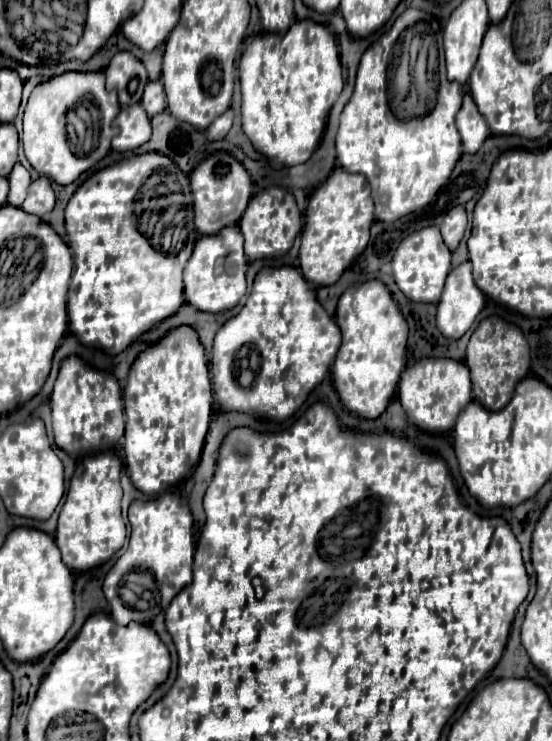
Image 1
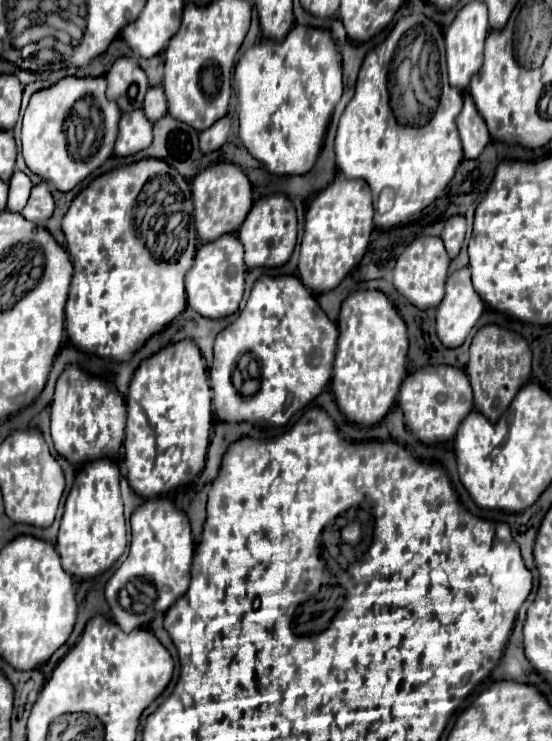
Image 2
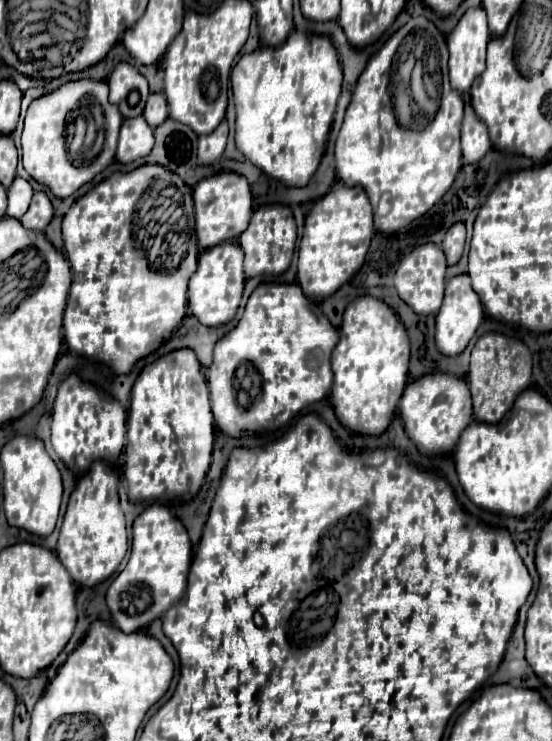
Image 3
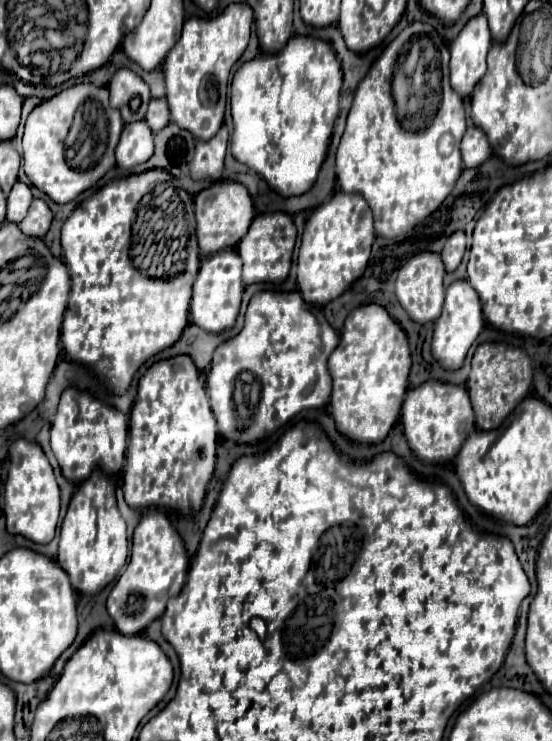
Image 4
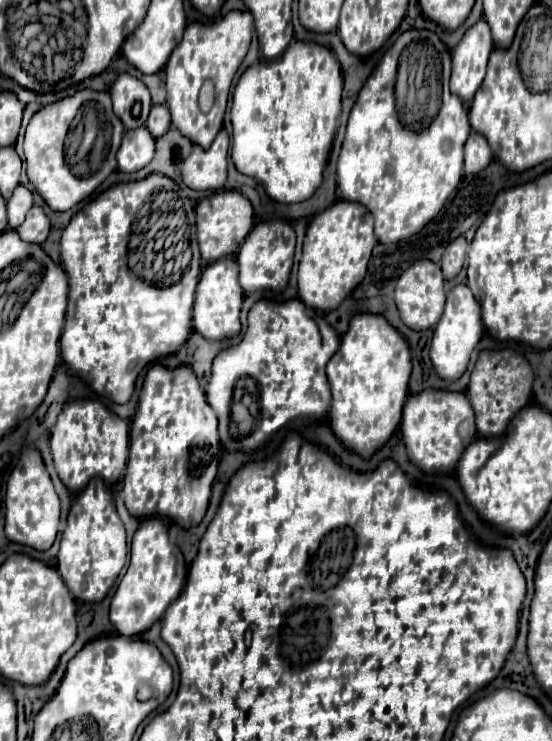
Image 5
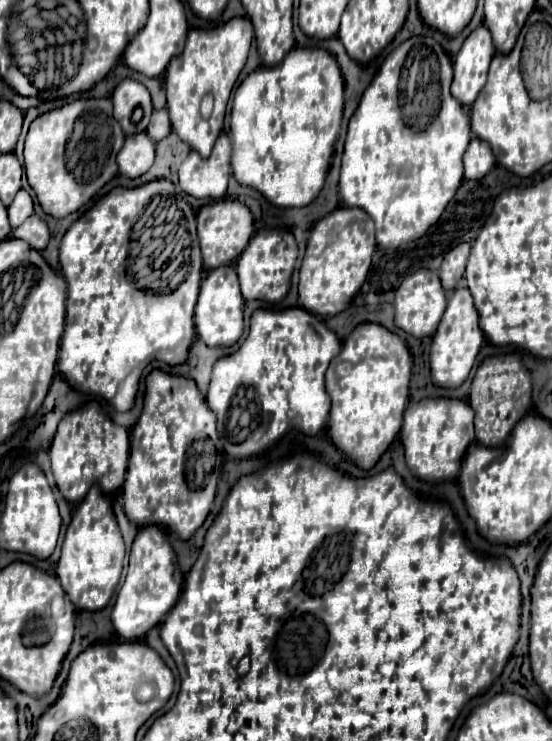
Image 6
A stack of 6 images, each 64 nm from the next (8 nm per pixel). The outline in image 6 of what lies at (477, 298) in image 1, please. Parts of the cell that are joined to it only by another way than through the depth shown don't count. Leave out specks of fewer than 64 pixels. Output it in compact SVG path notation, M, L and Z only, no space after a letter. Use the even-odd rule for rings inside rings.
M468 288L452 290L446 312L440 320L440 326L432 338L432 348L430 348L432 380L438 386L456 388L468 378L468 374L474 366L476 354L484 342L484 332L480 332L478 320L480 320L480 316L476 316L476 306L472 304L472 294L468 292Z

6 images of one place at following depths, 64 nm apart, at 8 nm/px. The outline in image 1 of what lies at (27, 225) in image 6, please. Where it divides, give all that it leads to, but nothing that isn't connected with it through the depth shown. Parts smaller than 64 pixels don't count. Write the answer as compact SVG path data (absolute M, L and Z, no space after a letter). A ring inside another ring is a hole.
M40 176L28 186L28 196L22 204L22 210L34 216L42 216L54 208L54 190L50 186L50 180L46 176Z

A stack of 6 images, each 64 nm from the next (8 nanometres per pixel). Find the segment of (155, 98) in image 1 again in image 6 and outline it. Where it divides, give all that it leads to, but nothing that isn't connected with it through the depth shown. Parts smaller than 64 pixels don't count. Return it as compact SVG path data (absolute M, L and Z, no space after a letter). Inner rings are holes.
M162 108L162 110L154 110L152 112L152 120L148 124L148 136L158 142L162 140L164 136L170 134L170 118L168 118L168 110Z

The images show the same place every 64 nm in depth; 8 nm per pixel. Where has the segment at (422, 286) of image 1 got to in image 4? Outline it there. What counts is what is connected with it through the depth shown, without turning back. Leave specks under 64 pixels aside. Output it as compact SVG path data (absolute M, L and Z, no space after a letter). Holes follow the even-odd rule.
M418 252L410 256L398 270L396 298L414 322L434 322L440 316L444 304L444 272L444 262L438 252Z

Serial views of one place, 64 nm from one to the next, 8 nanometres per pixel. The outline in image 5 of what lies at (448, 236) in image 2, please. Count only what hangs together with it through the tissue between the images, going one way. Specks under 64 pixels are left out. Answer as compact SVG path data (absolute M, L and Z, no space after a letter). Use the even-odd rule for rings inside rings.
M458 236L456 240L452 240L452 244L446 246L444 256L440 260L440 266L442 266L442 272L444 272L446 280L454 278L460 272L460 268L464 266L466 248L468 248L468 242L466 242L464 236Z

